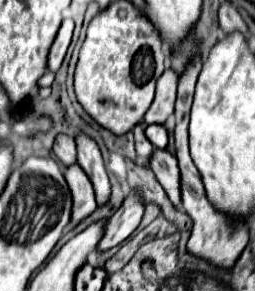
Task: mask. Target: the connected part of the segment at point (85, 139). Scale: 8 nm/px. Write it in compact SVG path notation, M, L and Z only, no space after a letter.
M84 132L76 134L76 148L78 148L78 164L88 174L88 178L96 190L98 204L104 204L110 196L110 182L108 182L108 174L106 174L104 162L102 162L100 148L98 148L96 140Z

